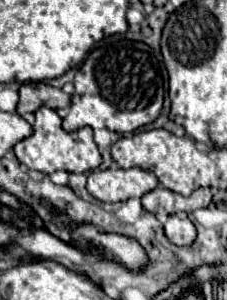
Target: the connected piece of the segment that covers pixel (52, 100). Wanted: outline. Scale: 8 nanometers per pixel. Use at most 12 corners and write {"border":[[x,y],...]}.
{"border":[[47,83],[19,87],[17,113],[69,107],[69,95]]}

